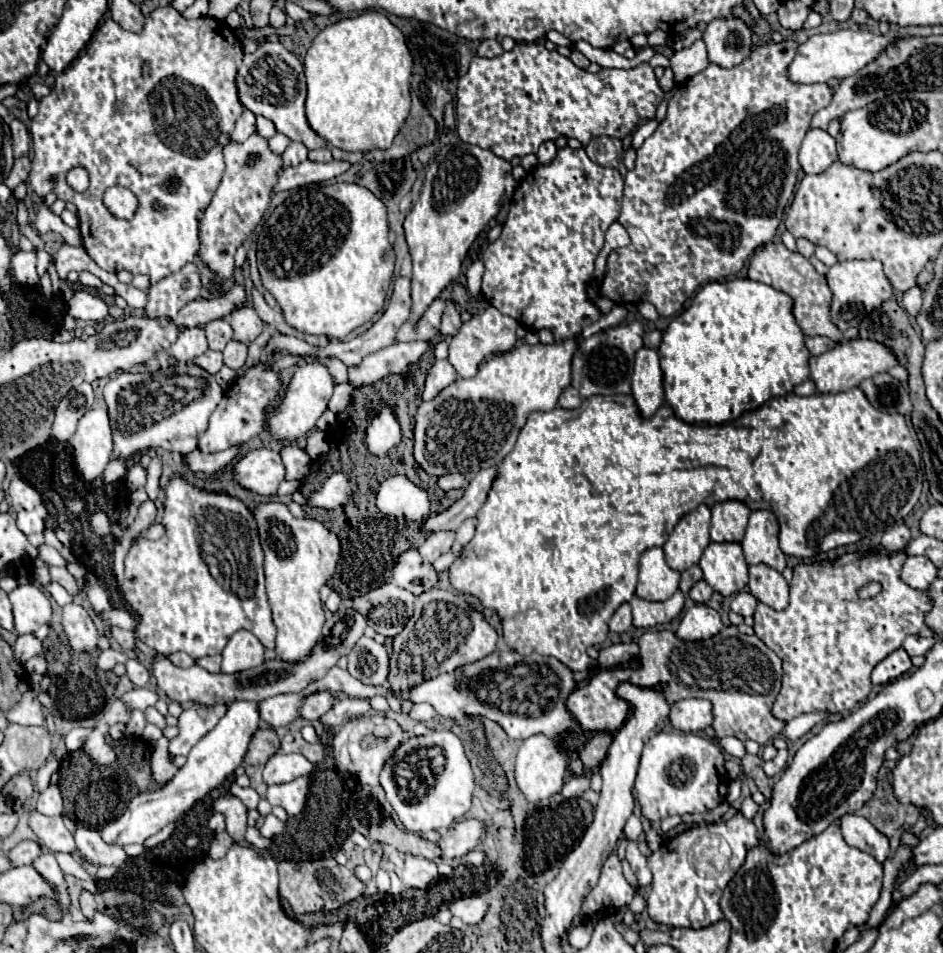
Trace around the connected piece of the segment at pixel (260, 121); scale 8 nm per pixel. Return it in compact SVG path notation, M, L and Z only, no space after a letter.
M258 117L256 127L258 127L258 135L262 135L264 139L272 139L276 135L276 127L274 127L274 123L270 123L270 119Z

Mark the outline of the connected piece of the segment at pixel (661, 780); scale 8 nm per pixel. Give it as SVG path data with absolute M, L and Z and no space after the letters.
M662 731L654 735L642 751L634 785L642 815L650 821L660 821L670 815L706 813L718 807L726 799L730 783L724 763L722 749L702 735L682 731Z

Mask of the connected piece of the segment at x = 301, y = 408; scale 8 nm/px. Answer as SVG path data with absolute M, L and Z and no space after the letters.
M308 361L300 365L282 397L282 401L270 411L268 427L272 429L276 439L298 439L316 427L318 417L326 411L326 405L332 397L334 377L322 361Z

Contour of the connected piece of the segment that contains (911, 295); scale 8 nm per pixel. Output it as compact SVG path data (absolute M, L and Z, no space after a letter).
M912 287L910 291L904 293L902 297L902 307L912 315L912 317L918 317L920 311L922 311L922 293L918 287Z

